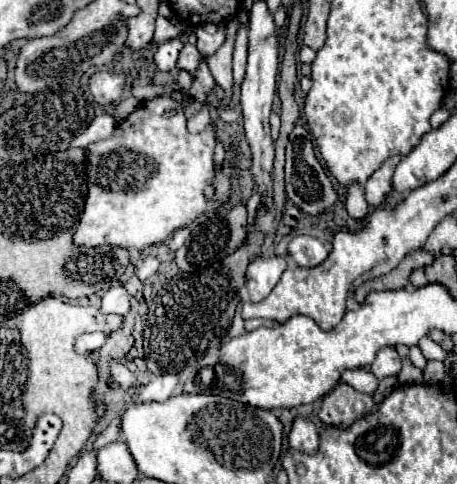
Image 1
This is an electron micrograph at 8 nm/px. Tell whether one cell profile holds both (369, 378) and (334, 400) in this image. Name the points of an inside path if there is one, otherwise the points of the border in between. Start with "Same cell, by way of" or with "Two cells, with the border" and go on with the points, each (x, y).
Two cells, with the border (340, 382), (347, 384), (348, 386), (351, 386), (352, 388), (354, 388), (354, 390), (357, 390), (358, 392), (373, 395)

